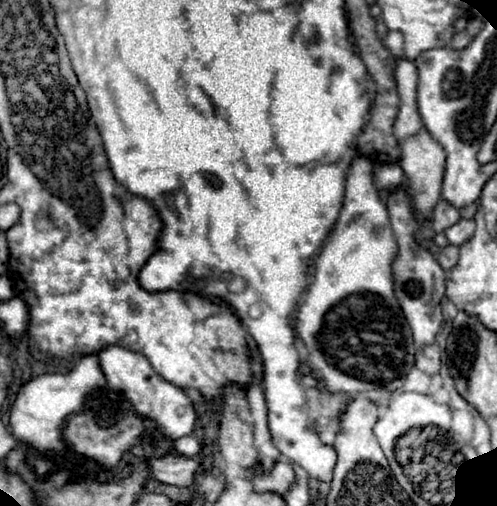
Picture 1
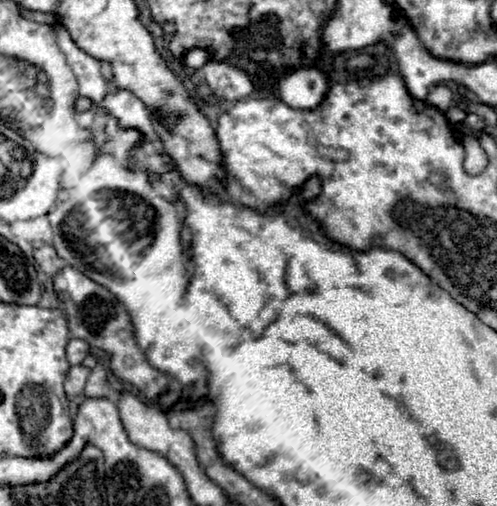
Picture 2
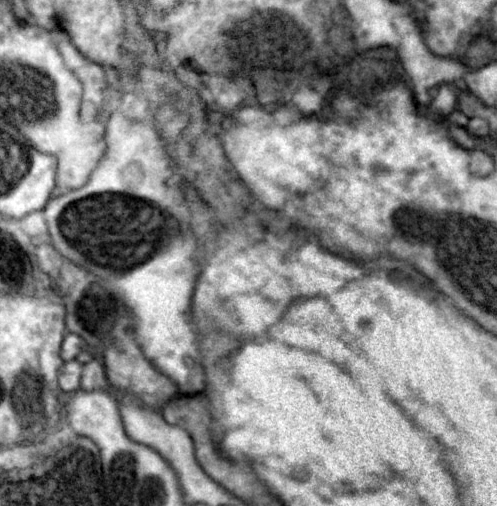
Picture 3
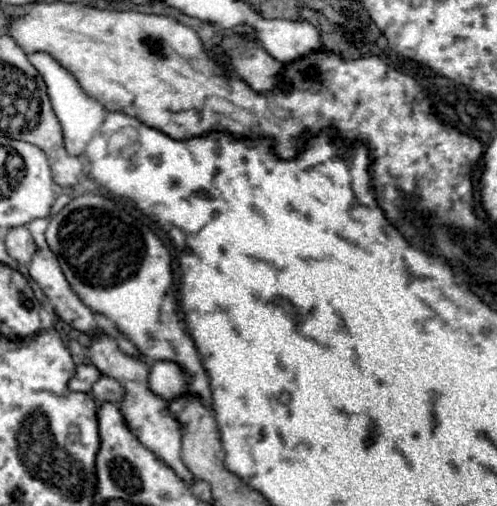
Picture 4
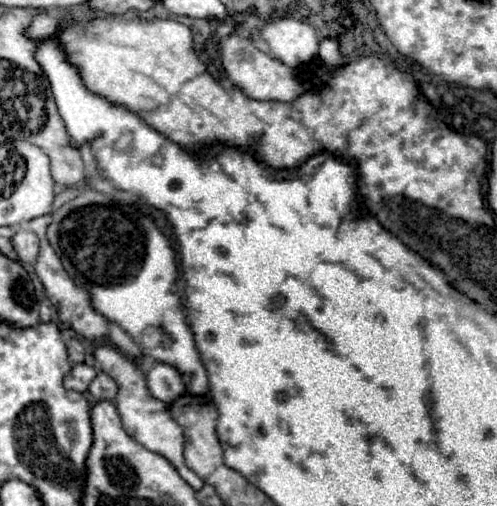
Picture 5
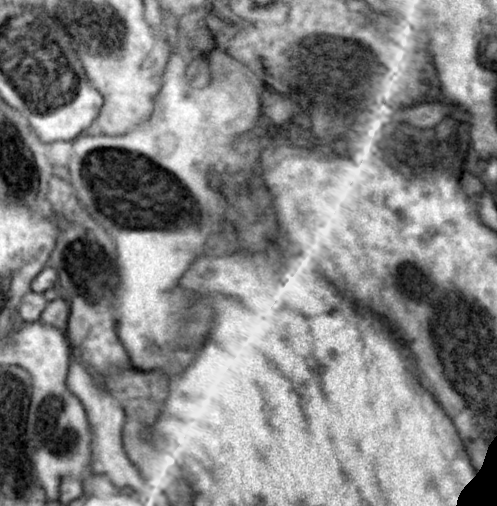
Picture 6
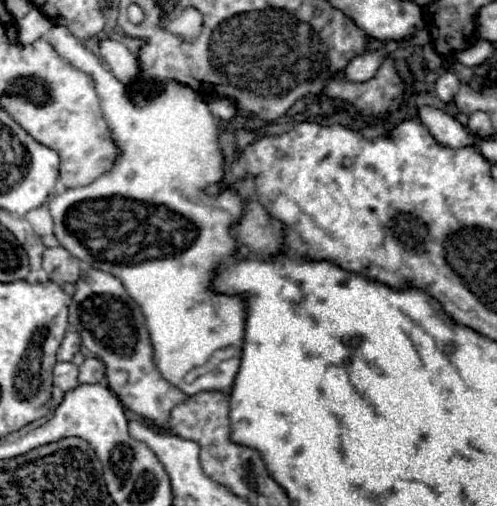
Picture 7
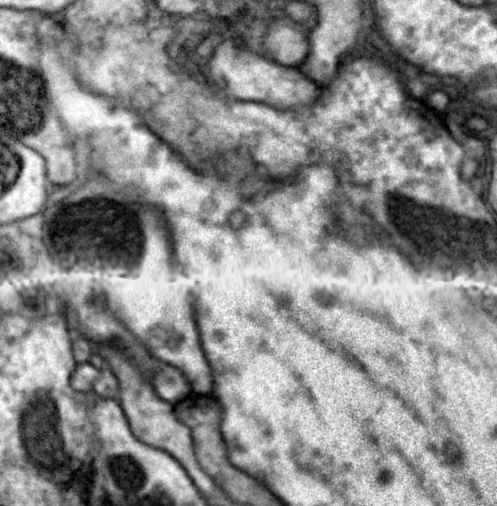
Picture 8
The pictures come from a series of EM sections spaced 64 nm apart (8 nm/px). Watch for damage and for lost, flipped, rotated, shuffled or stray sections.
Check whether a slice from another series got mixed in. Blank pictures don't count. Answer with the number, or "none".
none

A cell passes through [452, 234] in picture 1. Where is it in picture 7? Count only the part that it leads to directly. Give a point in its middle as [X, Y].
[66, 374]

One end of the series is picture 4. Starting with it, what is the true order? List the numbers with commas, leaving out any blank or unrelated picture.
4, 5, 8, 1, 2, 3, 6, 7

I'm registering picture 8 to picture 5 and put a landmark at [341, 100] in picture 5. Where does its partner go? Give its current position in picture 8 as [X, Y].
[334, 100]

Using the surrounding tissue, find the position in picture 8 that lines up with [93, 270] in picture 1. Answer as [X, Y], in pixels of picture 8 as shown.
[368, 161]

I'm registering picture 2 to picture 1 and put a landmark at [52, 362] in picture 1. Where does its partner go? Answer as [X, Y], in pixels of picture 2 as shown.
[362, 57]

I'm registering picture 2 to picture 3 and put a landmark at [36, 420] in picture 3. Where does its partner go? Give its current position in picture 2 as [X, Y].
[39, 424]

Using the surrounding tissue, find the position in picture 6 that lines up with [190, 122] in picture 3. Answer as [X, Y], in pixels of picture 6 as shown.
[239, 116]

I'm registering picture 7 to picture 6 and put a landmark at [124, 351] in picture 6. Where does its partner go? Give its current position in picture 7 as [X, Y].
[170, 383]

